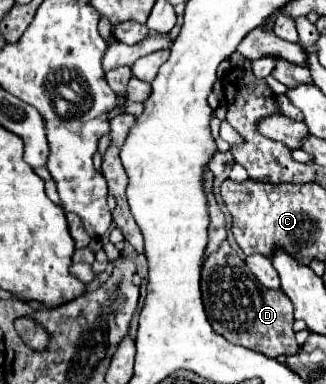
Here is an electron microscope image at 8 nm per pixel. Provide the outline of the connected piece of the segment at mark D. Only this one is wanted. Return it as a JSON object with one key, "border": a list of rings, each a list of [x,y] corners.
{"border":[[[223,242],[217,252],[209,254],[201,274],[203,304],[215,334],[227,338],[233,344],[261,352],[269,358],[293,356],[299,346],[293,332],[293,304],[285,298],[283,290],[265,288],[235,254],[229,242]]]}

